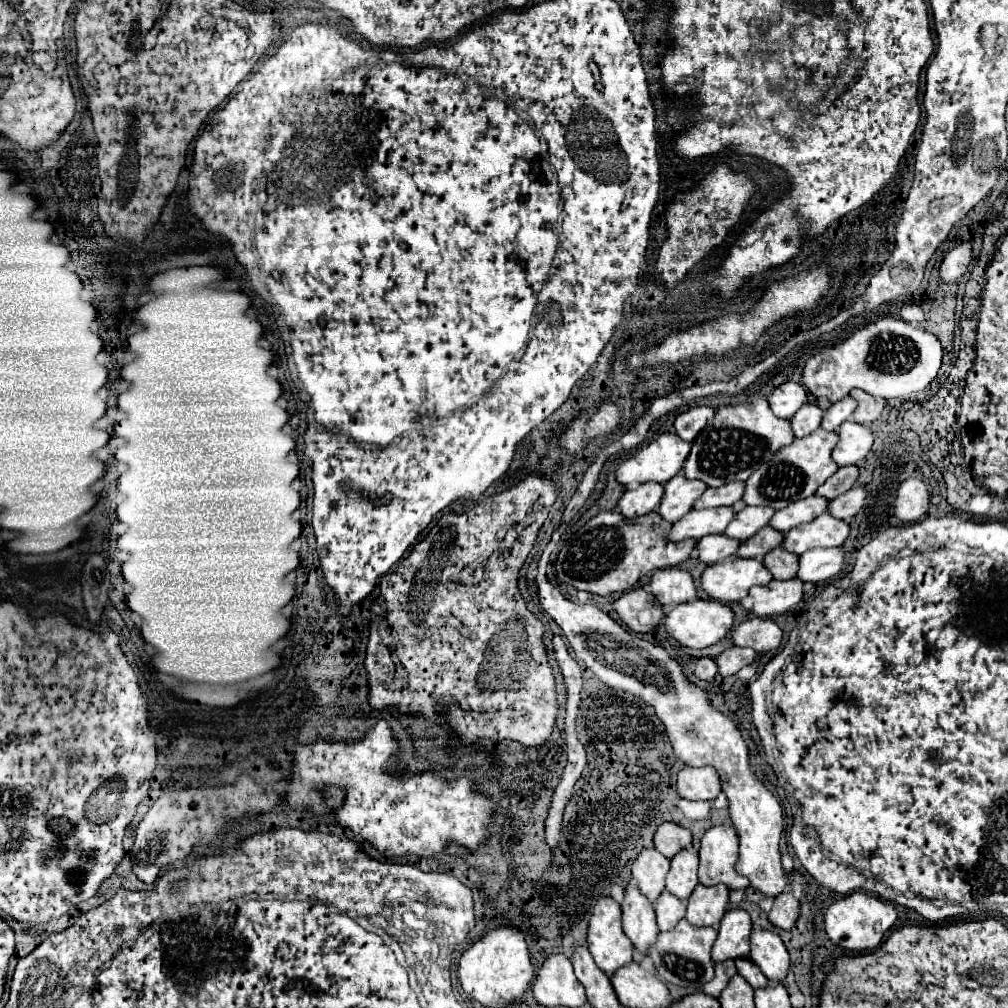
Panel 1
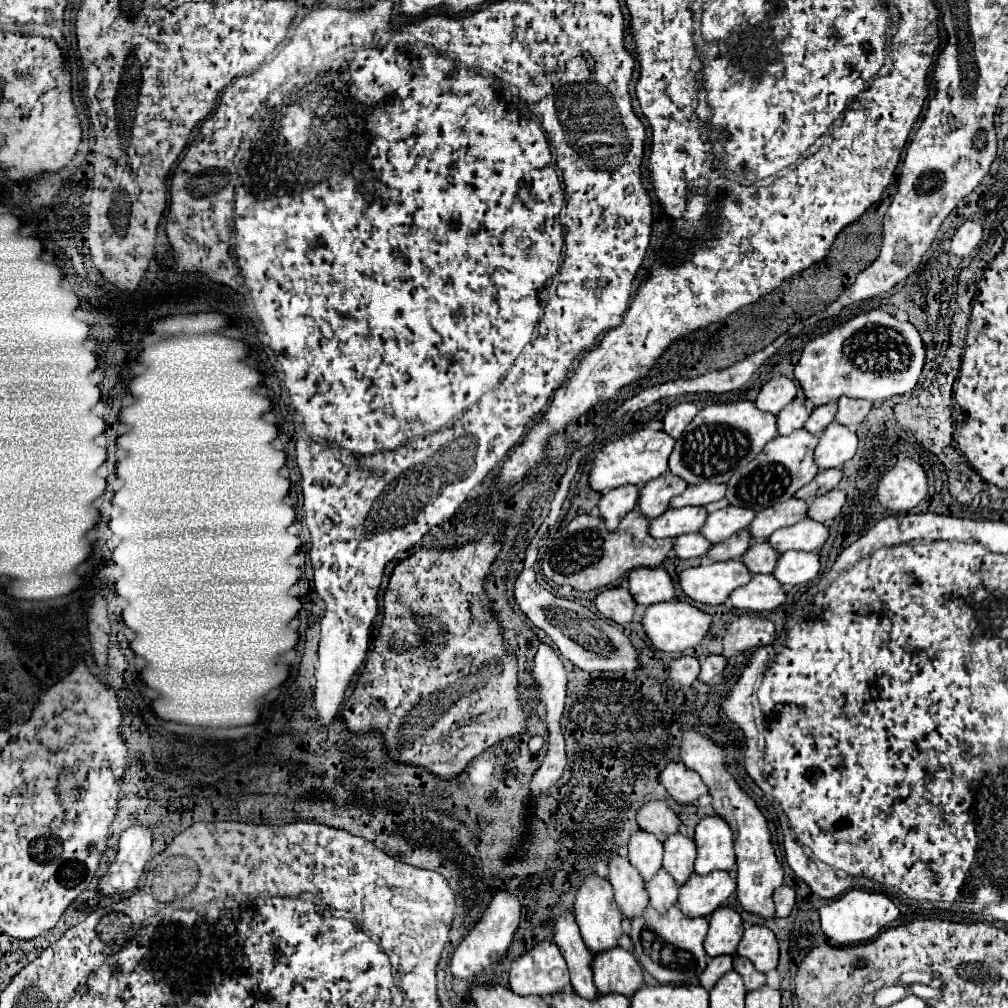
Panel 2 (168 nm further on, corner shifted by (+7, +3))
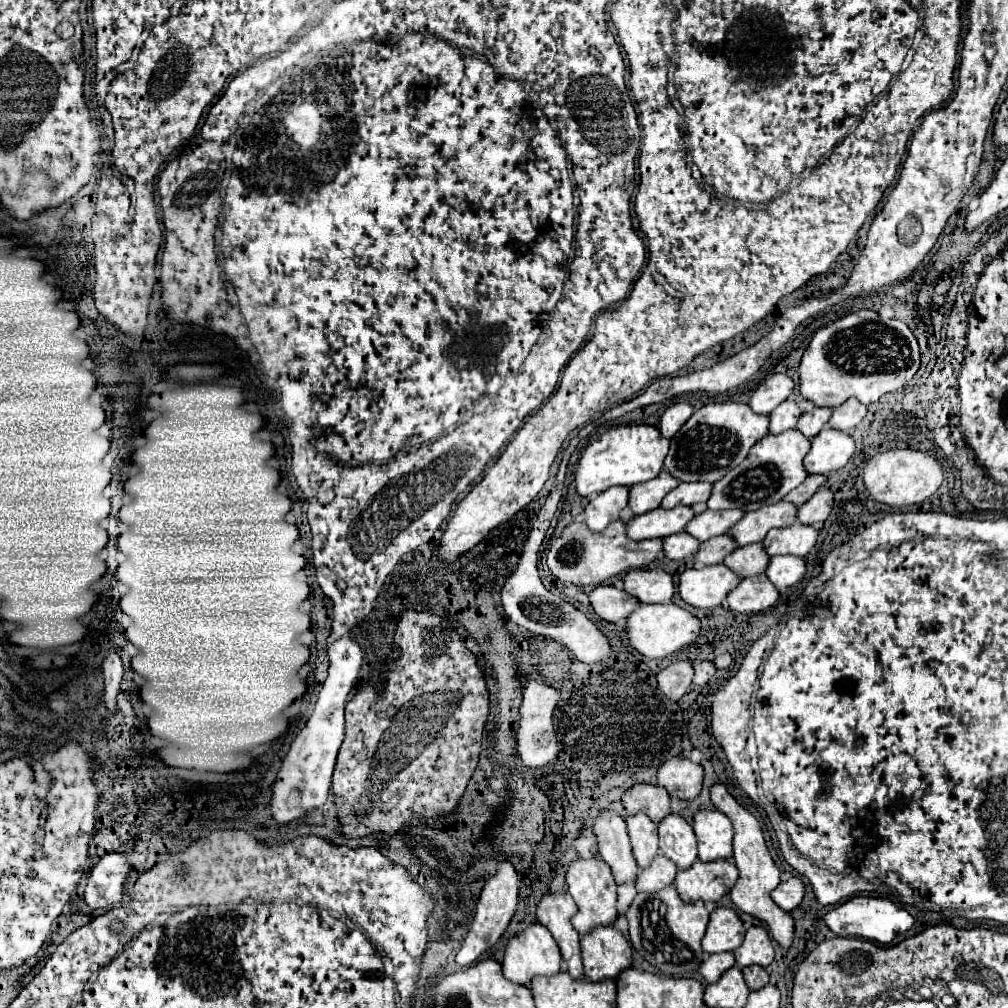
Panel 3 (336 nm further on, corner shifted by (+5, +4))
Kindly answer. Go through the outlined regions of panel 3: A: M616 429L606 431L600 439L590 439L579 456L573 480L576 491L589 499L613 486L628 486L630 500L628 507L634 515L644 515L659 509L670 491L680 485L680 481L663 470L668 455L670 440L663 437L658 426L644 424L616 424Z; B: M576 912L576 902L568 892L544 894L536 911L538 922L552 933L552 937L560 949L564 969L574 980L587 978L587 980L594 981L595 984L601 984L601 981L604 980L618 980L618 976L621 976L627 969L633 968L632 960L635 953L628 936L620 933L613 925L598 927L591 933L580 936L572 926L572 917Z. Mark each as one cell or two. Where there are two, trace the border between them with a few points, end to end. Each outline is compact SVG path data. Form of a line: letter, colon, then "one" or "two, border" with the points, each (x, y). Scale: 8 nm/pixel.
A: two, border (662, 469), (652, 478), (637, 482), (629, 487)
B: two, border (581, 936), (580, 956), (585, 977)

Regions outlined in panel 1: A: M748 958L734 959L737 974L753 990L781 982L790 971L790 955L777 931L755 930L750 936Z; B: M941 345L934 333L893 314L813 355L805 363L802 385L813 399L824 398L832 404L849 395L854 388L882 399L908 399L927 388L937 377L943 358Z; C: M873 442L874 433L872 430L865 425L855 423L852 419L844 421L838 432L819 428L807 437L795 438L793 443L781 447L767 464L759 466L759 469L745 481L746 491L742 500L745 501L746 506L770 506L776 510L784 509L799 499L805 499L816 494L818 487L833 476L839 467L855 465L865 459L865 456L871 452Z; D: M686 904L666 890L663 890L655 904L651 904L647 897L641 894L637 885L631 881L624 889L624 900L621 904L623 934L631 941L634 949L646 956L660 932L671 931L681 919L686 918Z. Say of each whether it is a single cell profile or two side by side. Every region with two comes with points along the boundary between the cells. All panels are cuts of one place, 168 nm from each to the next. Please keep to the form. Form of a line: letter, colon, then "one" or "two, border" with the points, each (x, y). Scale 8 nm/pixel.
A: two, border (748, 958), (760, 970), (771, 982)
B: one
C: two, border (838, 432), (838, 440), (831, 452), (831, 459), (838, 467)
D: two, border (654, 904), (655, 922), (660, 931)

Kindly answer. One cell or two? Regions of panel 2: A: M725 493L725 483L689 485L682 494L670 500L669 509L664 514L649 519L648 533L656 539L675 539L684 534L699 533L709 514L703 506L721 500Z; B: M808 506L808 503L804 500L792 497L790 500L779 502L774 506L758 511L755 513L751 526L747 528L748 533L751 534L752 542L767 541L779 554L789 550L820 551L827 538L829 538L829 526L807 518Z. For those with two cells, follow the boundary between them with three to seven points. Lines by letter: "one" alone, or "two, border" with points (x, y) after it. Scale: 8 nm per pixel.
A: two, border (702, 507), (686, 505), (678, 508), (669, 508)
B: two, border (806, 518), (804, 517), (792, 525), (779, 527), (767, 540)

